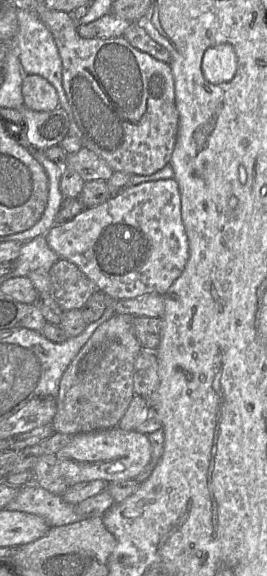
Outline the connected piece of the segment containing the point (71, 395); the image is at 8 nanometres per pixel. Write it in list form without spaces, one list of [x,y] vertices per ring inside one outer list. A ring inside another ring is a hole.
[[[129,314],[112,315],[102,323],[64,371],[56,396],[57,412],[52,420],[54,432],[74,435],[117,427],[133,396],[133,370],[142,347],[134,334],[133,318]]]

